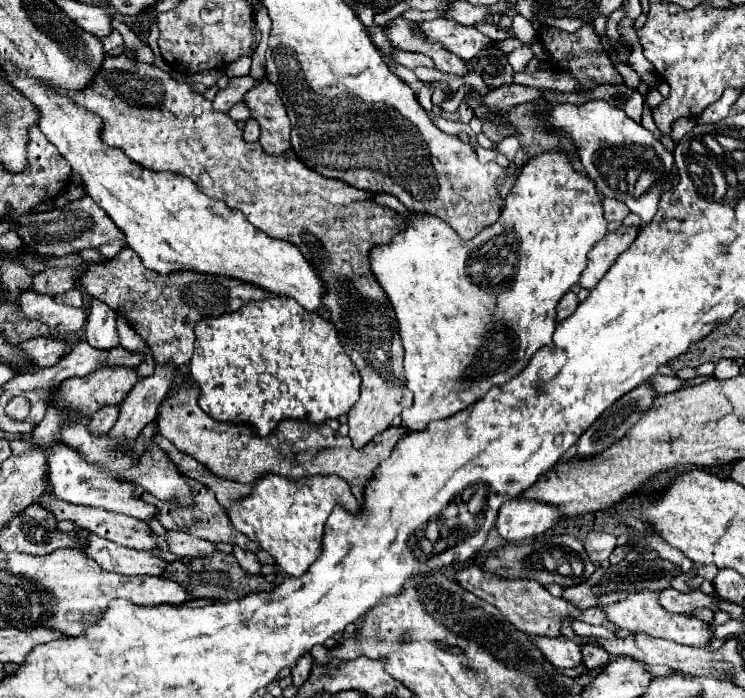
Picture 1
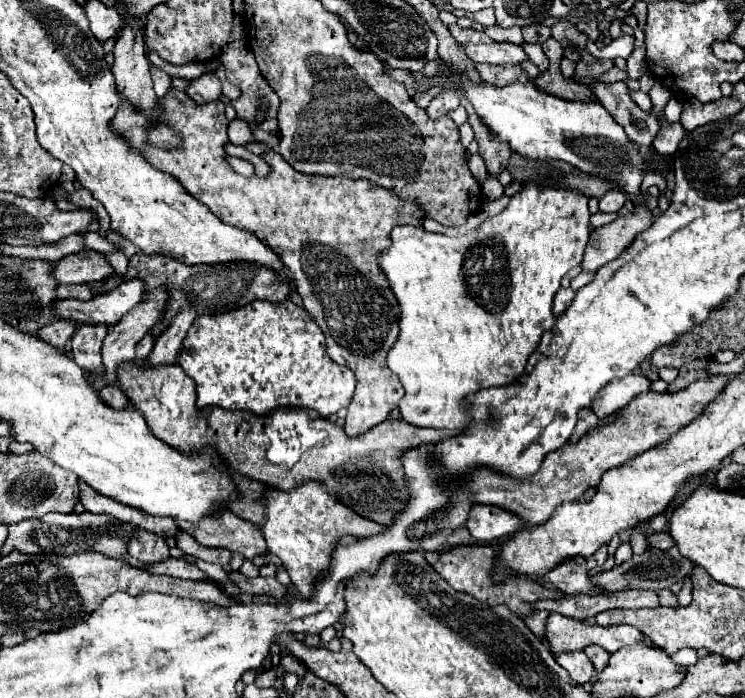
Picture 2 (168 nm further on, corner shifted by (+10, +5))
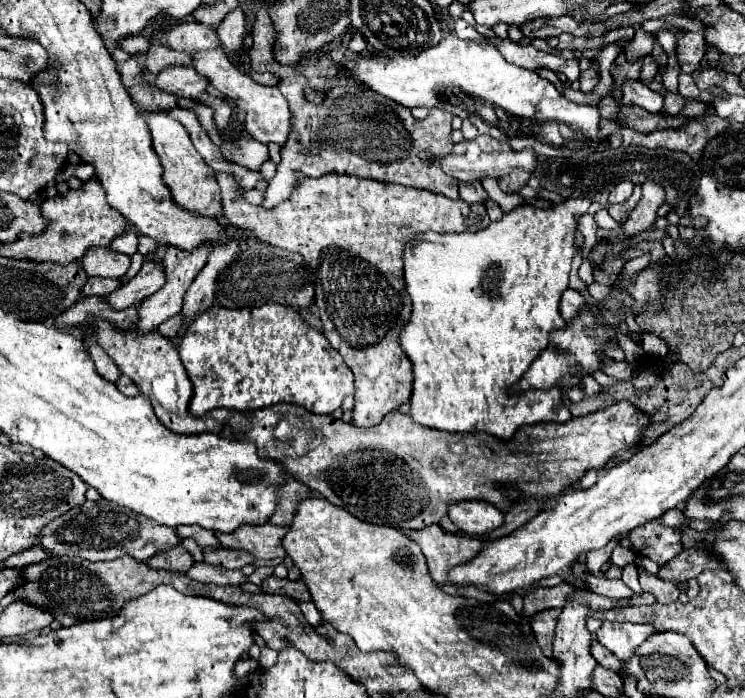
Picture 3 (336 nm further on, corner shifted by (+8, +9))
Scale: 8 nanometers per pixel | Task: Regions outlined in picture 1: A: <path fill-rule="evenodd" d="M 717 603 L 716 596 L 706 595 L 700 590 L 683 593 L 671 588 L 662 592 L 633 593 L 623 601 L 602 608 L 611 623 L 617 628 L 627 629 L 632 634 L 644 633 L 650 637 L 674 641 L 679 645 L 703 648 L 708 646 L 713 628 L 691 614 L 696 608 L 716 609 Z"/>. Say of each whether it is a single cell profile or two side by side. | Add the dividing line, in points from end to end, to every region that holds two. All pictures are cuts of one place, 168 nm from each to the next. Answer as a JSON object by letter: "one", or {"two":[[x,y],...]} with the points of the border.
{"A":{"two":[[659,592],[657,597],[658,603],[666,610],[690,614]]}}

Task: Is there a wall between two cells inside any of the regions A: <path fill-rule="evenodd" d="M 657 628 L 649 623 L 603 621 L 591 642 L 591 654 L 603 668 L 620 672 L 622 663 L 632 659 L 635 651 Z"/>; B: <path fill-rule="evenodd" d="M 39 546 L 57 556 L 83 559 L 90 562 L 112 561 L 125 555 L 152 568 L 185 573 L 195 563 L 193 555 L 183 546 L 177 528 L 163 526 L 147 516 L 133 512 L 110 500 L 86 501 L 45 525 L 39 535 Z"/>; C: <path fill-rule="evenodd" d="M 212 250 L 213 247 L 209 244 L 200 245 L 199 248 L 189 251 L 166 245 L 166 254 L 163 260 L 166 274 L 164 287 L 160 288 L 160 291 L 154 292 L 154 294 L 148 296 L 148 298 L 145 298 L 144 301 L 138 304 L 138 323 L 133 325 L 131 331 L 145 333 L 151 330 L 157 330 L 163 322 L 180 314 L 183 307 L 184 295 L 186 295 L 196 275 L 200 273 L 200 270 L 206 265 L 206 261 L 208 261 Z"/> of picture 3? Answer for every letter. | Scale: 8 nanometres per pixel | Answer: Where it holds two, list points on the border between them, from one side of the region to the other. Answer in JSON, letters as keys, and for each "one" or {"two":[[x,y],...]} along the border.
{"A":{"two":[[594,638],[604,645],[621,663]]},"B":{"two":[[182,545],[179,544],[169,550],[161,551],[153,555],[146,562]]},"C":"one"}

